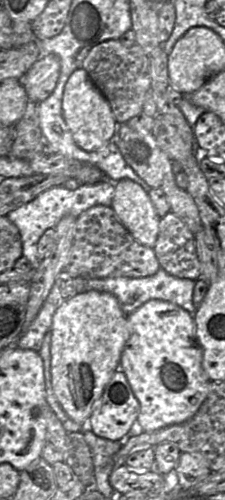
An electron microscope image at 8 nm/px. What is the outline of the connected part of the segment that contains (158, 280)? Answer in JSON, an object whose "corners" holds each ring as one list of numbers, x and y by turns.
{"corners":[[163,268,147,277,107,277,87,279,86,290,98,290,113,294,125,314,131,314,142,304,151,299,160,299,172,302,186,311,194,314,196,307,193,304,193,289,196,280,178,278,167,273]]}

